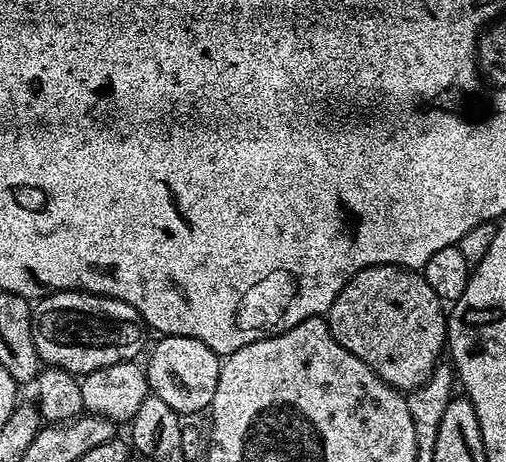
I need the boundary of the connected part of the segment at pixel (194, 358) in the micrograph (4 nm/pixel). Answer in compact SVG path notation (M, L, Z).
M162 336L159 341L150 352L150 361L144 364L150 392L164 398L164 402L180 414L205 413L216 394L220 357L196 338Z

